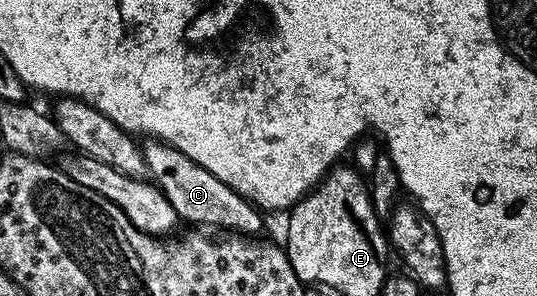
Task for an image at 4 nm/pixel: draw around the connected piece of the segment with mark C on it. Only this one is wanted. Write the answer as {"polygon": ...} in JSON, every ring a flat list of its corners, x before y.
{"polygon":[[146,139,143,151,149,167,148,179,156,184,167,202,175,206,178,221,185,223,186,220,189,226,204,226,206,229,229,228,225,230,233,234,257,234,260,230,262,213,235,189,227,186,227,182,215,178,211,170,203,170,199,162,191,162,187,154,175,150,161,140]]}

